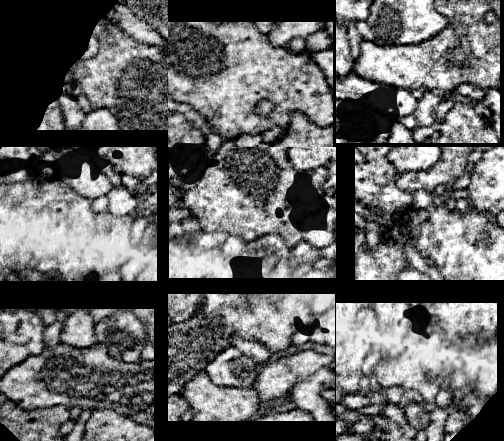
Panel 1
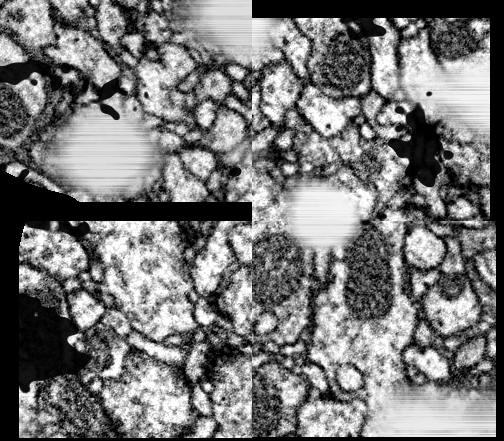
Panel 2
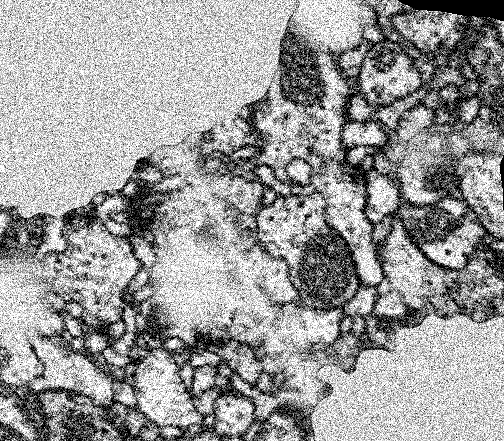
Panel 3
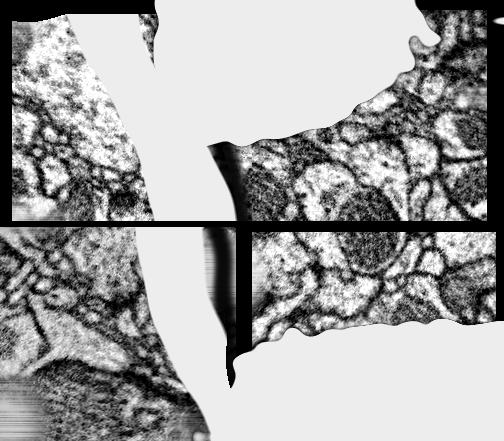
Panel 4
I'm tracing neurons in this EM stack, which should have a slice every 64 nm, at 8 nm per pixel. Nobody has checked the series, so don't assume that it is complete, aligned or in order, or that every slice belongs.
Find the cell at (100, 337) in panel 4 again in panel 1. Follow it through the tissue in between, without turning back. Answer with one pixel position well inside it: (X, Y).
(274, 380)

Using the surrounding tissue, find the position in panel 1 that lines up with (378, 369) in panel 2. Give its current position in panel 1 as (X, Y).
(271, 79)

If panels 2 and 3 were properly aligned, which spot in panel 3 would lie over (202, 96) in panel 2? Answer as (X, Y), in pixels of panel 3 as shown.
(199, 392)

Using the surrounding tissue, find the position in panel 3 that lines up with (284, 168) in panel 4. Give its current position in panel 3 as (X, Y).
(253, 200)

